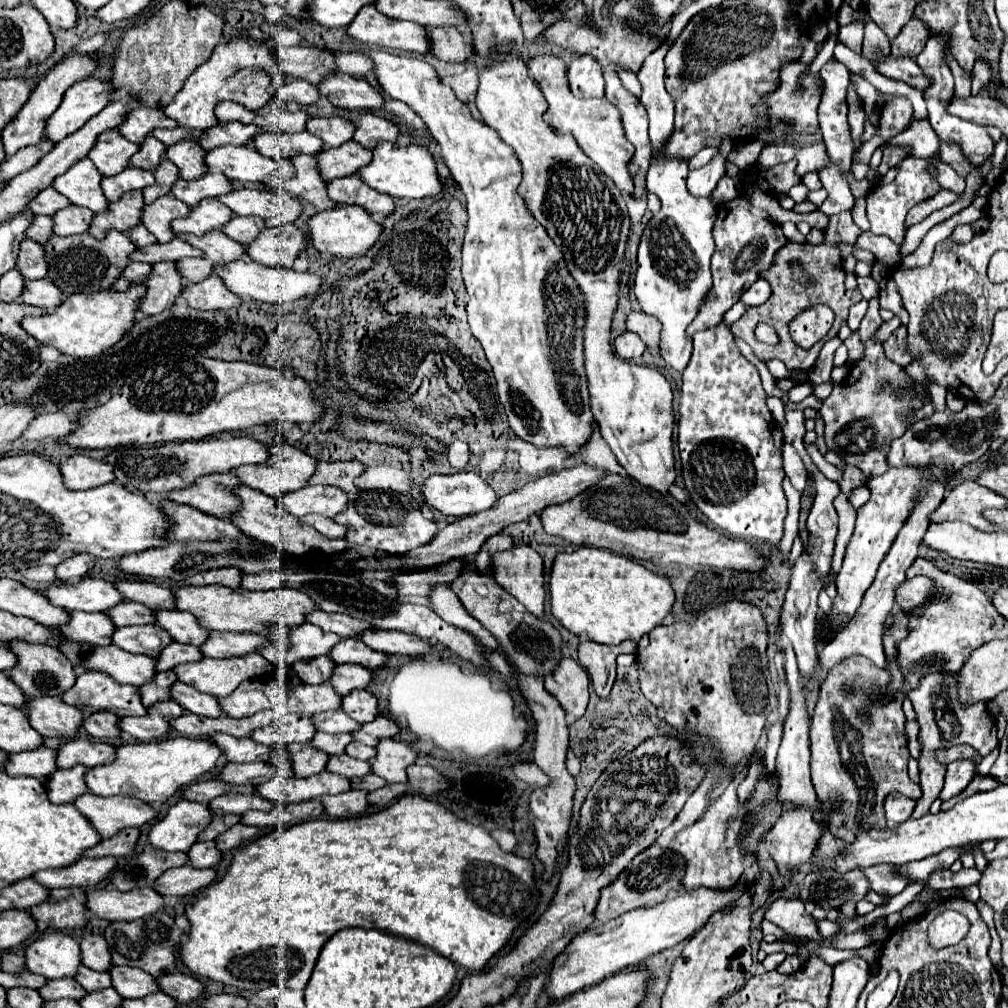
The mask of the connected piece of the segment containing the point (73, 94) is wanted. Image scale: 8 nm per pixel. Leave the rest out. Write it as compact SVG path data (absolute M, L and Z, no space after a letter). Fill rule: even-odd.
M83 79L67 89L59 109L47 119L45 139L59 143L67 135L81 129L93 115L97 115L111 95L111 87L99 79Z

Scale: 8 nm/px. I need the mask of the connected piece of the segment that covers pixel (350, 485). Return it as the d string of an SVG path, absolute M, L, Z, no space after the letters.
M319 461L317 473L311 477L309 485L313 483L323 483L323 485L335 485L343 489L345 493L357 493L359 487L355 485L355 479L365 473L365 465L359 461L349 461L349 463L325 463Z

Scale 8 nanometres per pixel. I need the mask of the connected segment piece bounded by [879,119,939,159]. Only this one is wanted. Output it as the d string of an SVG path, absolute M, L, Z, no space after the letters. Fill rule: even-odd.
M919 119L919 121L911 121L911 125L907 129L903 129L897 137L885 141L879 149L887 149L887 147L907 147L909 157L933 157L933 153L937 153L937 145L939 145L939 137L933 131L933 127L929 125L927 119Z

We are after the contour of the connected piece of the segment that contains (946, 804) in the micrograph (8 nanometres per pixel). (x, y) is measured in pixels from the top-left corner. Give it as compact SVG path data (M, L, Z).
M975 769L975 777L973 777L973 781L971 781L971 783L969 783L957 797L953 797L951 801L943 801L941 809L947 811L947 809L951 809L955 803L959 803L961 799L971 797L971 795L977 793L977 791L991 791L991 789L995 789L995 787L999 787L999 785L1001 785L1001 783L999 783L995 777L991 777L991 775L981 775L979 769Z

